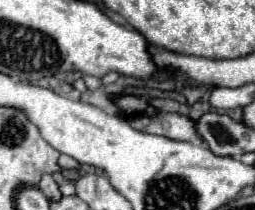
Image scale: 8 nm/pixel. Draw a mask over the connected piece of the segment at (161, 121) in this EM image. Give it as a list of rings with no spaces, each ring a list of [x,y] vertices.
[[[159,113],[155,119],[129,117],[129,123],[131,127],[145,131],[145,133],[163,135],[163,137],[177,139],[177,141],[191,141],[191,143],[199,141],[195,127],[193,127],[193,119],[179,115],[179,113]]]

